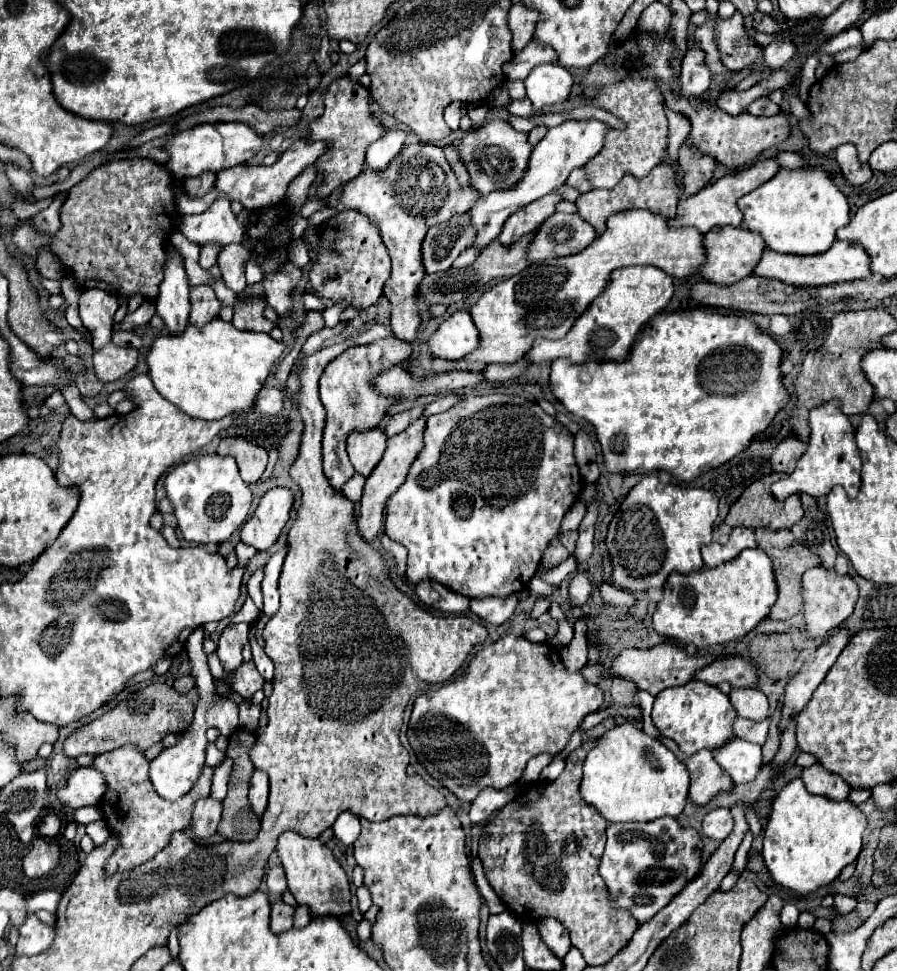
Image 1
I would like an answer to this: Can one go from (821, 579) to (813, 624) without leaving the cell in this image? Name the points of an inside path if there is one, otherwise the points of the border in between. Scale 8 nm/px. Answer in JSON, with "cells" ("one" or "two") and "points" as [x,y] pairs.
{"cells":"one","points":[[820,613]]}

